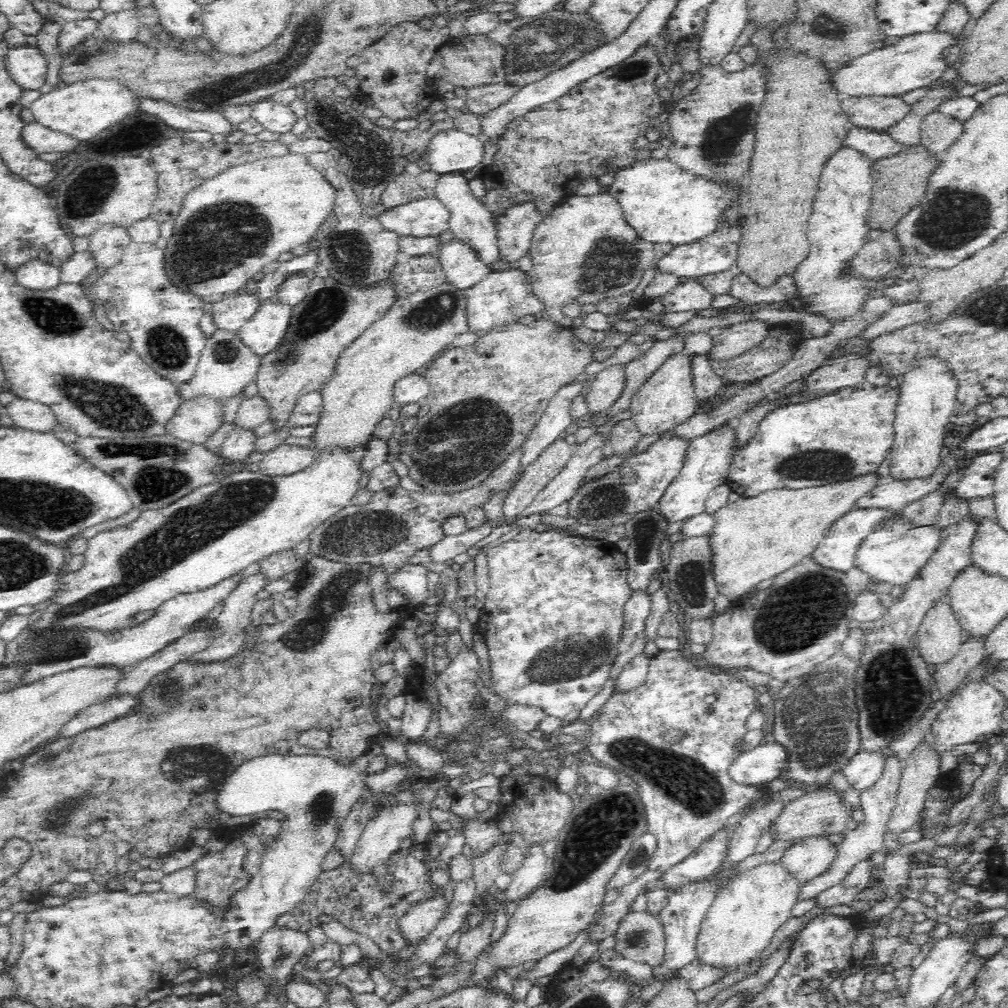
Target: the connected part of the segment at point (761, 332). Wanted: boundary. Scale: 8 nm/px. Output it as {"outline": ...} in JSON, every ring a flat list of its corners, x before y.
{"outline":[[746,320,732,324,724,328,720,335,714,337,716,346,714,346,714,349,709,355,715,360,728,360,728,358,734,358,734,356,747,352,750,348,753,348,753,346,764,341,771,334,772,328,772,325,762,320]]}

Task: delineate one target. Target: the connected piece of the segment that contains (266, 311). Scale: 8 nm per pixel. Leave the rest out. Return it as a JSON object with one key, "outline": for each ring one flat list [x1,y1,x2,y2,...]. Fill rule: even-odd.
{"outline":[[266,301,254,317,236,334,241,342,256,352,260,358,271,354,284,342,290,329,293,307,290,304]]}

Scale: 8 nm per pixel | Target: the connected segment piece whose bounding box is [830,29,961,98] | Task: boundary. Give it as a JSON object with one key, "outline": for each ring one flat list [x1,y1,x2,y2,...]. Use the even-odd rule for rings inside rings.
{"outline":[[938,29,925,33,909,34,900,37,894,45,882,47,872,50,870,54,856,58,852,62,848,62,846,66,836,70,832,74,832,83,838,88,841,97,850,96,898,96,916,90,922,87,928,87,934,80,939,80,940,76,946,72,948,64,943,60,942,53,948,46,960,43,961,39,956,37,950,31,940,31]]}

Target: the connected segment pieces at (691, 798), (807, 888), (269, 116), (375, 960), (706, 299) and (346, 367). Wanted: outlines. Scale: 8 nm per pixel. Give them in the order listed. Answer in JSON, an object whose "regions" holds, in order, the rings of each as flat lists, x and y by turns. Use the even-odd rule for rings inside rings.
{"regions":[[[680,647,657,653,650,659,648,674,640,686,627,691,613,691,611,697,597,710,597,715,593,715,586,740,589,751,600,765,623,773,640,786,649,833,657,837,658,847,648,870,634,882,620,888,618,898,602,910,600,919,587,930,587,942,600,944,602,940,610,938,640,894,656,885,664,872,682,862,700,844,710,840,712,834,722,830,728,818,762,796,759,786,738,784,729,774,735,758,750,748,744,740,746,720,757,708,759,705,753,685,741,680,734,671,714,674,698,668,698,660,688,662],[672,729,684,731,684,740,680,744,668,744,661,739,664,731]],[[894,751,888,753,884,757,884,760,884,772,878,778,878,782,861,792,862,810,866,816,865,822,857,824,846,833,843,841,837,845,835,862,830,865,827,871,824,871,824,874,803,883,802,888,800,888,800,894,798,894,798,900,802,901,808,898,815,898,820,892,838,884,854,868,854,865,867,860,874,852,884,851,884,834,887,833,886,824,890,820,892,812,894,812,901,775,905,768,904,760,898,757]],[[260,100,251,107,251,117,260,122,275,137,289,132,297,120,289,105,282,105,272,100]],[[366,952,355,964,344,966,342,972,335,977,336,982,344,983,348,989,354,990,356,994,374,993,374,980,370,978,370,970,379,968,384,962,385,955,382,952,373,957,368,957]],[[699,276,687,277,685,281,679,282,673,290,668,291,668,294,664,294,663,297,666,313,700,311,712,307,712,302,714,302,714,296,702,283,702,277]],[[447,280,436,288,424,292,414,292,410,296,398,297,394,305,374,322,339,359,336,373,322,386,324,410,316,424,311,448,315,450,336,445,348,447,359,454,359,446,368,444,373,438,374,426,384,420,383,416,393,403,394,383,403,376,421,372,434,358,452,346,459,335,469,332,467,322,467,294]]]}

